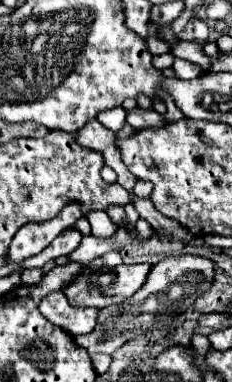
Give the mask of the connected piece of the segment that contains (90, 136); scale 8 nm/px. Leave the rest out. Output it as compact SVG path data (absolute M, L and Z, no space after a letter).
M95 120L95 122L89 122L85 126L85 130L77 132L77 142L83 144L83 146L87 146L87 148L91 148L91 150L95 150L95 152L101 152L103 158L105 158L105 162L107 162L107 166L117 172L117 176L119 176L117 182L123 188L127 188L129 192L133 190L133 186L135 186L137 180L129 174L127 166L121 160L119 146L117 146L117 134L115 132L111 132L99 120Z

